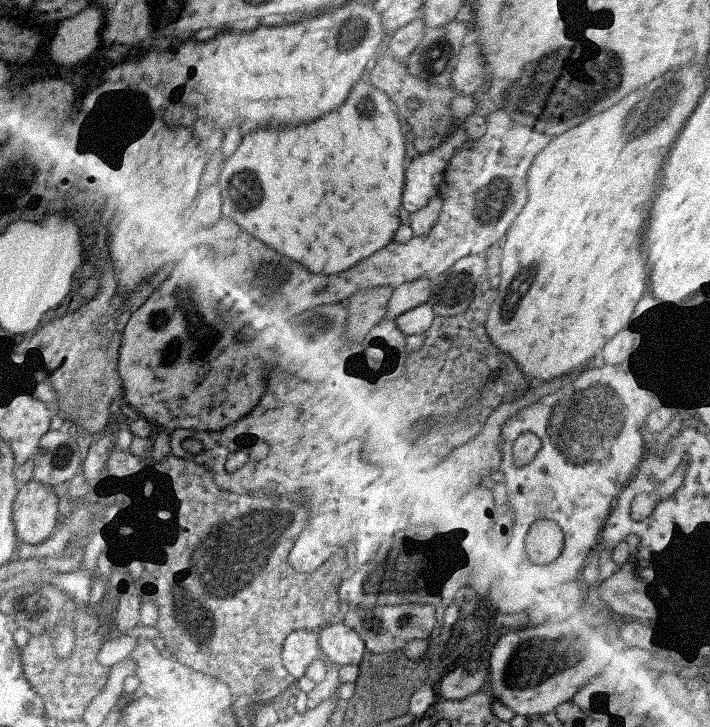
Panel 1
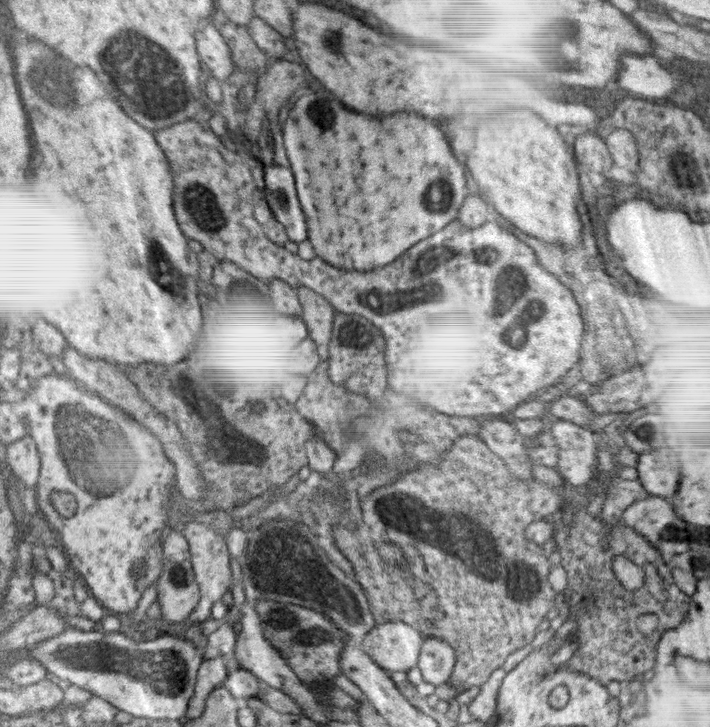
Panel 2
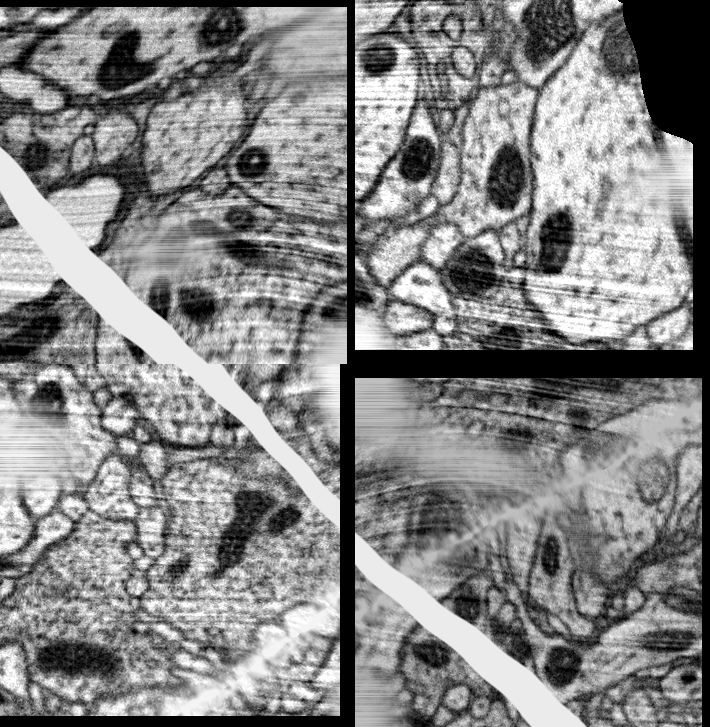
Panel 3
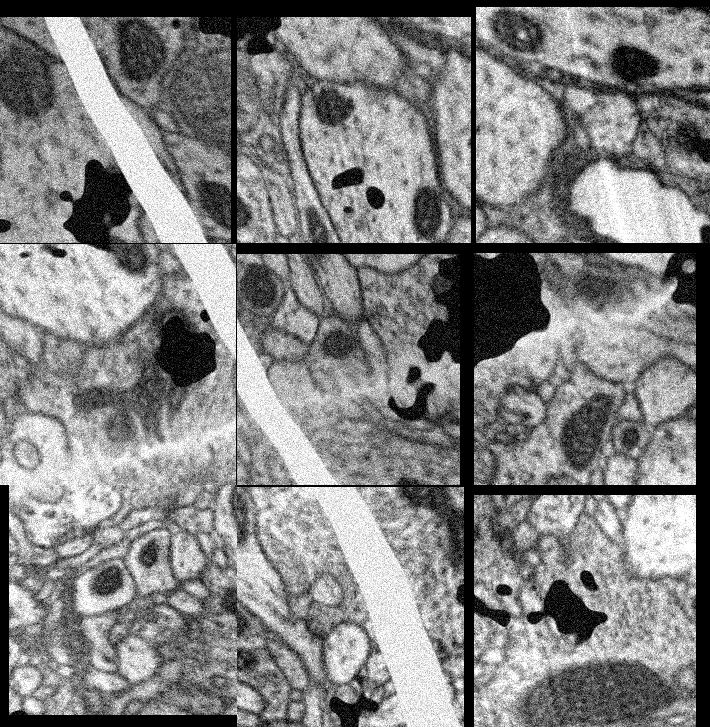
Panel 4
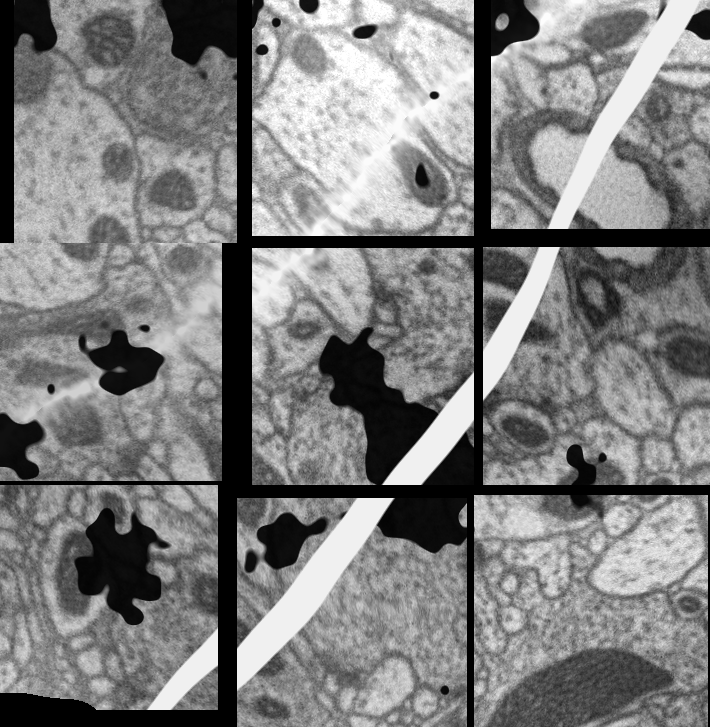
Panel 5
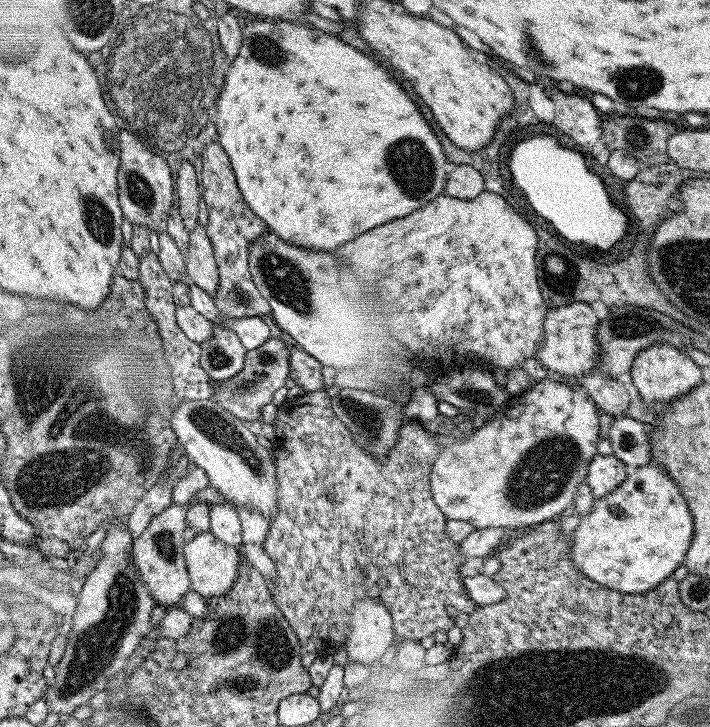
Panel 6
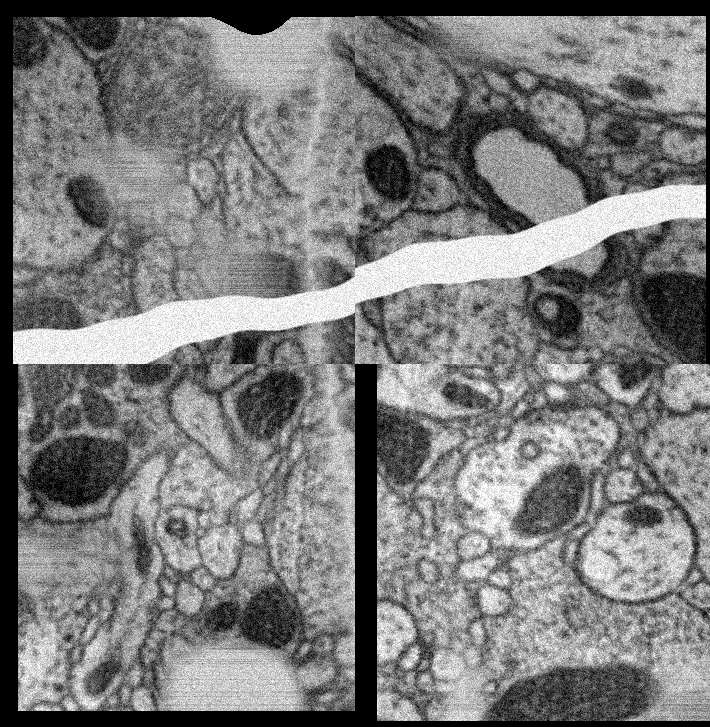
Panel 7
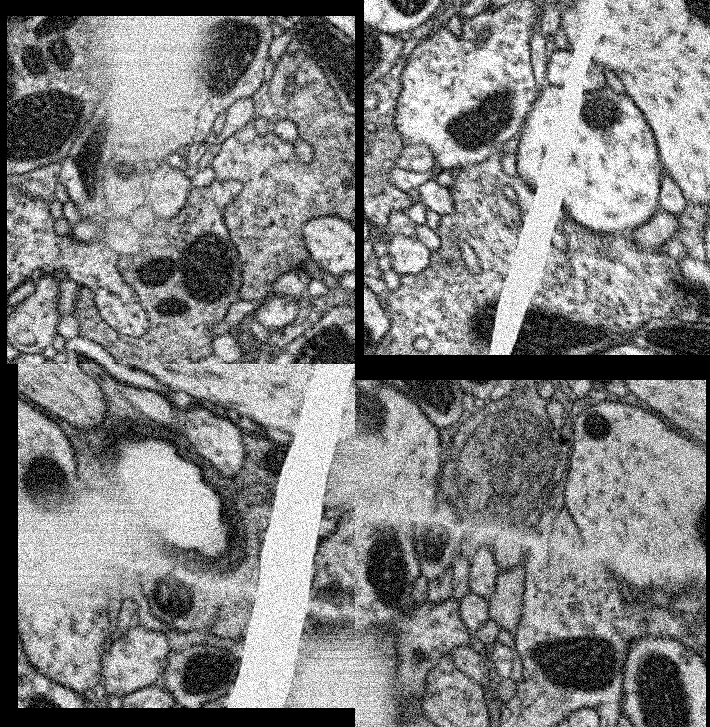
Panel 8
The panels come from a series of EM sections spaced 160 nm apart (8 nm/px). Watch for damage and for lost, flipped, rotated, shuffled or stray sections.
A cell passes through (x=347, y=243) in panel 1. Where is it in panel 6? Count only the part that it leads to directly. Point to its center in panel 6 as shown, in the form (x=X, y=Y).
(x=311, y=132)

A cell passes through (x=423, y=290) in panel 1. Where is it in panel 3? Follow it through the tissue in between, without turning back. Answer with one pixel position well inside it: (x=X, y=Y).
(x=444, y=239)

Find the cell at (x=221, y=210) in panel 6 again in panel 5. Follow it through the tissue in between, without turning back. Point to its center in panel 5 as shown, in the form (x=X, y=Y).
(x=276, y=166)

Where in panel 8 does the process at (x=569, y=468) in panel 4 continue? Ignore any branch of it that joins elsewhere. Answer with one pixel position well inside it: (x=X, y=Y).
(x=459, y=99)

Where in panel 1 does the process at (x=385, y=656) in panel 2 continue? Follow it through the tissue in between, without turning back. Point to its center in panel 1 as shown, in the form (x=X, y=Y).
(x=344, y=647)

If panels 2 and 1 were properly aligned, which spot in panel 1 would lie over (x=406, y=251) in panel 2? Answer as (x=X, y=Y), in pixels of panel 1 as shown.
(x=280, y=244)

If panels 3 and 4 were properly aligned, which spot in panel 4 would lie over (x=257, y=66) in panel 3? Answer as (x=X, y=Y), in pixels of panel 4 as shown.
(x=452, y=79)

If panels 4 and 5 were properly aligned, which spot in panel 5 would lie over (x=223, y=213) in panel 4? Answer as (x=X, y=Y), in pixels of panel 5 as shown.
(x=182, y=197)

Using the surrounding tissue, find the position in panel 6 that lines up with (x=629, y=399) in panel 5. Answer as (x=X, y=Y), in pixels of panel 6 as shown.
(x=593, y=353)

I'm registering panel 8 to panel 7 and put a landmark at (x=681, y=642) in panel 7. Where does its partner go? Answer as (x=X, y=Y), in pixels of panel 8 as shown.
(x=669, y=281)

